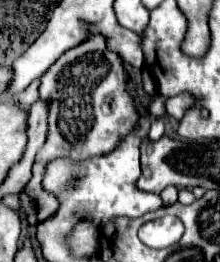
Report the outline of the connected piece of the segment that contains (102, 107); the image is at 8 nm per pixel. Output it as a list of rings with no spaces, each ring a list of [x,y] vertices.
[[[92,33],[92,37],[84,39],[80,45],[68,49],[42,75],[40,81],[40,97],[50,105],[50,131],[44,147],[36,155],[32,179],[24,187],[24,193],[20,193],[22,211],[26,213],[30,225],[38,225],[40,221],[52,217],[52,213],[56,213],[60,207],[58,197],[42,187],[44,169],[52,159],[68,157],[80,163],[88,157],[110,153],[124,141],[126,135],[136,131],[142,117],[134,105],[134,99],[126,91],[122,59],[118,53],[108,49],[102,33]]]

